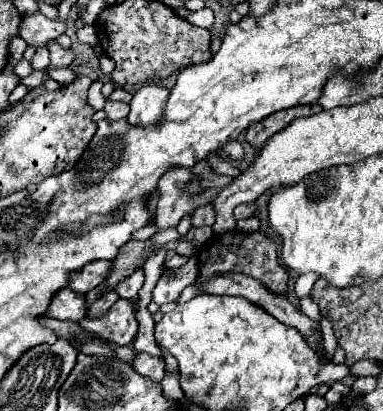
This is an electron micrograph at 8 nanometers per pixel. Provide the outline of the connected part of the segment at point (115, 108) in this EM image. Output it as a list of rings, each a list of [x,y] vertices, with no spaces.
[[[105,98],[103,110],[105,110],[105,114],[107,114],[109,120],[121,120],[121,118],[127,118],[127,114],[129,114],[129,104],[125,104],[125,102],[115,102],[115,100]]]

